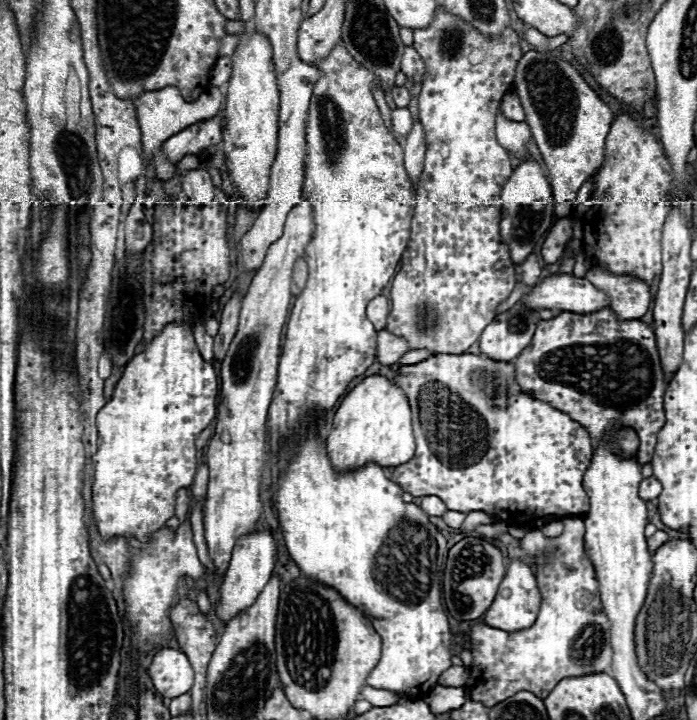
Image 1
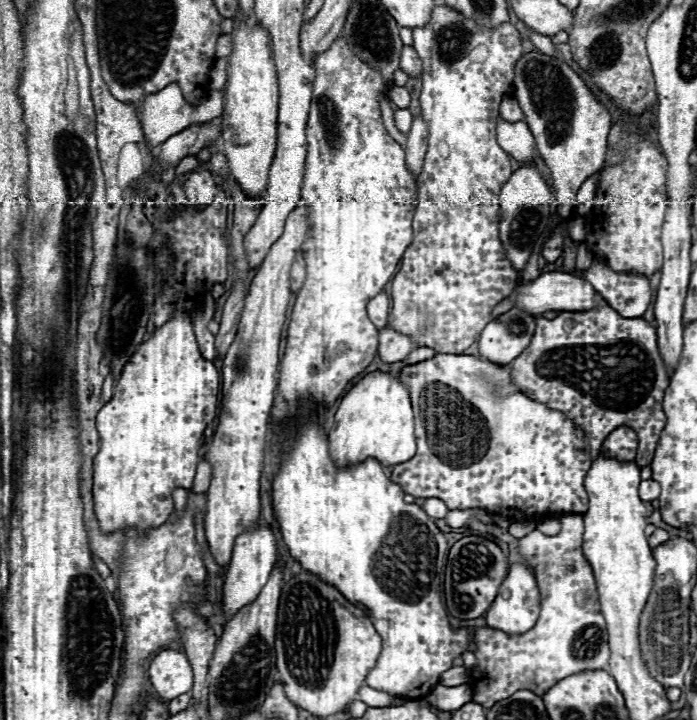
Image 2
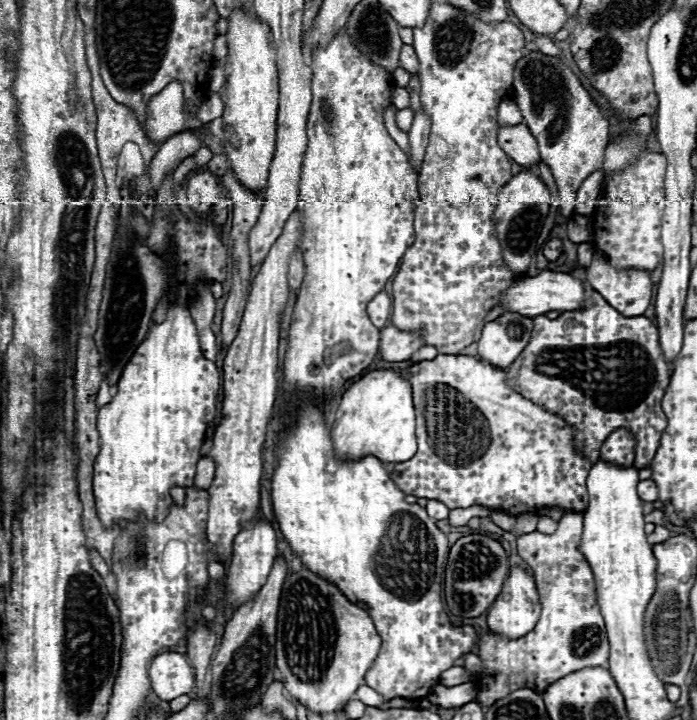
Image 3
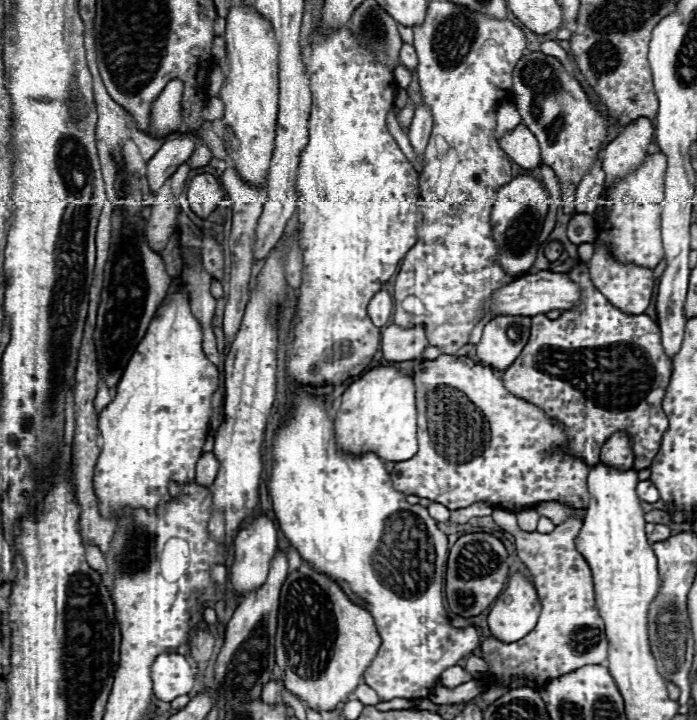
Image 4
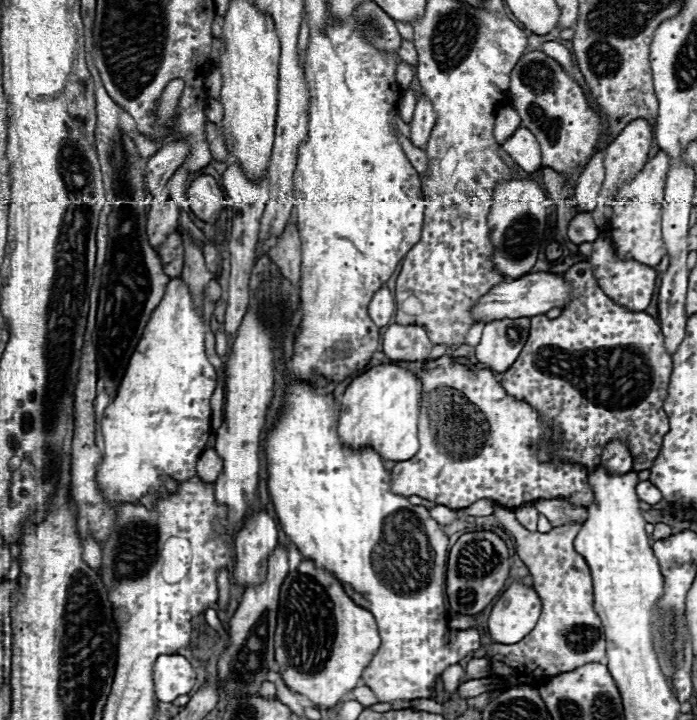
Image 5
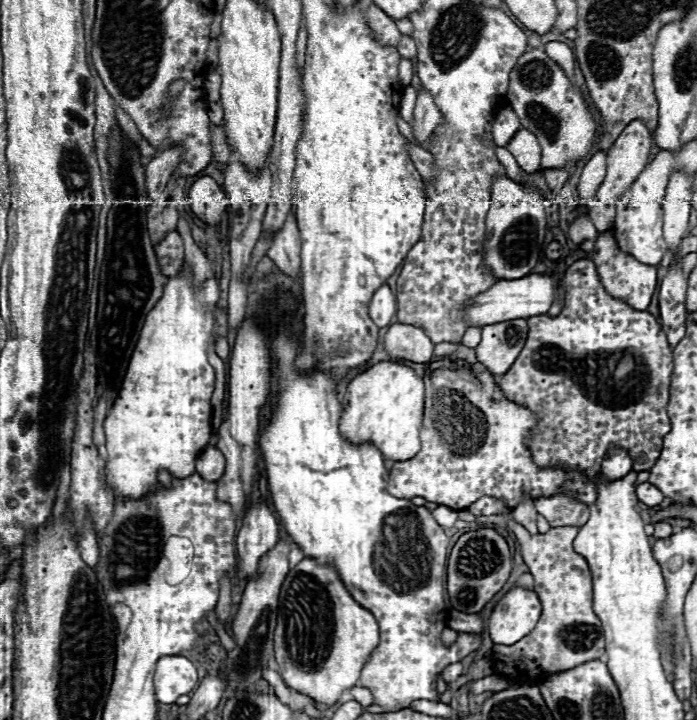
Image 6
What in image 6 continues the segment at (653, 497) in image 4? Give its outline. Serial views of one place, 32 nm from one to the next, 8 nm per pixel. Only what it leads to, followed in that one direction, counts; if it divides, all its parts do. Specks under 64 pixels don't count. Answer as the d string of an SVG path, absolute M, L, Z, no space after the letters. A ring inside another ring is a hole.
M648 482L636 486L636 496L638 496L638 500L644 502L648 508L654 508L654 506L658 506L658 504L664 500L664 494L662 494L656 486L652 486L652 484L648 484Z

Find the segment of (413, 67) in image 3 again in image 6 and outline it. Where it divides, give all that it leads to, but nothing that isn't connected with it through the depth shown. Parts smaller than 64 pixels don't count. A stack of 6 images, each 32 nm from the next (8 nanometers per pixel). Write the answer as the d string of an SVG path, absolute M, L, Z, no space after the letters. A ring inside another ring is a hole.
M402 34L400 42L398 42L398 52L400 52L402 58L414 60L414 58L416 58L416 44L414 44L414 40L412 40L410 36L404 36L404 34Z

